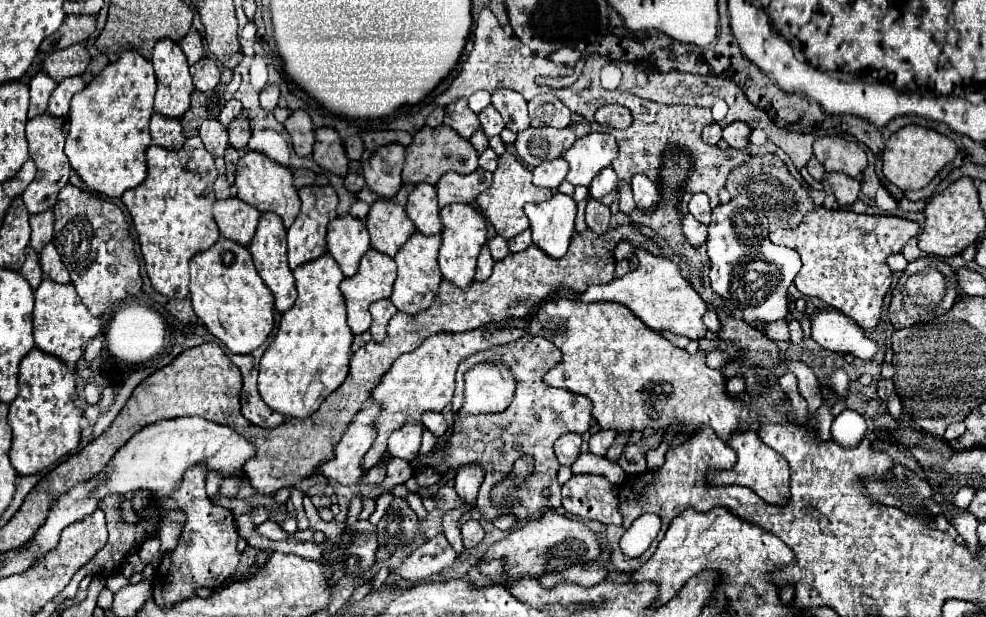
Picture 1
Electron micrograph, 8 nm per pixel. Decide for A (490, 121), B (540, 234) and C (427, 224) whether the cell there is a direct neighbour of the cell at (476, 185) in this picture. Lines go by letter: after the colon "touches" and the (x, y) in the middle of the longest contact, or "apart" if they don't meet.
A: apart
B: apart
C: touches (437, 196)

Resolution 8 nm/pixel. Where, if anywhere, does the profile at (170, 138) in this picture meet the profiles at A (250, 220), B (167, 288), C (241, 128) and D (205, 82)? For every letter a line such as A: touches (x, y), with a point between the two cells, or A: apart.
A: apart
B: touches (169, 149)
C: apart
D: apart

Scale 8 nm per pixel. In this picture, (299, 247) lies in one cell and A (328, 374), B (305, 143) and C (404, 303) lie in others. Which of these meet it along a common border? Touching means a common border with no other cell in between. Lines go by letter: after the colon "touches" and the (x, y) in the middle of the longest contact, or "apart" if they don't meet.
A: touches (309, 261)
B: apart
C: apart

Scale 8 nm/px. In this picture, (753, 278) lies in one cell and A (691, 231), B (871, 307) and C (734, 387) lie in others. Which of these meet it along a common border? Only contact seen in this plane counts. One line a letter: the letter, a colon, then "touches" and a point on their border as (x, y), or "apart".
A: touches (707, 234)
B: touches (790, 248)
C: apart

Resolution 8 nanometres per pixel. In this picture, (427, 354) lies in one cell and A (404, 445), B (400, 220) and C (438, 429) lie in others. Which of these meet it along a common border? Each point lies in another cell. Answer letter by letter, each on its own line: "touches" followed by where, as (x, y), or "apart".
A: touches (397, 428)
B: apart
C: touches (428, 411)

